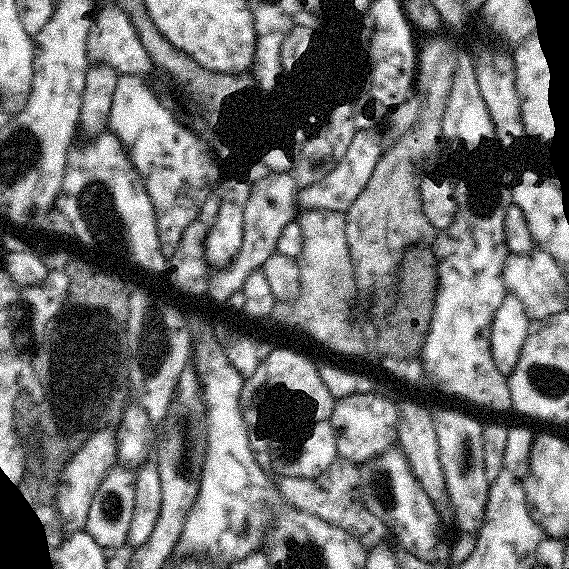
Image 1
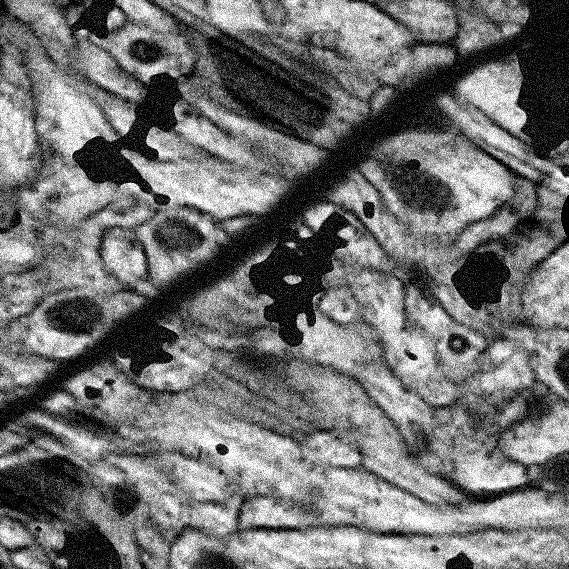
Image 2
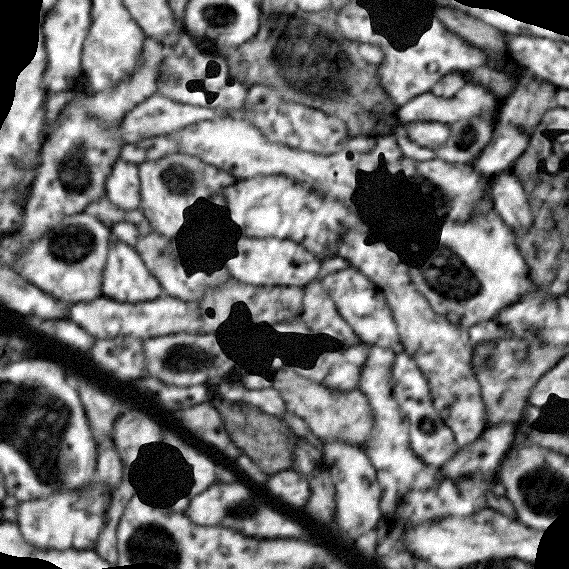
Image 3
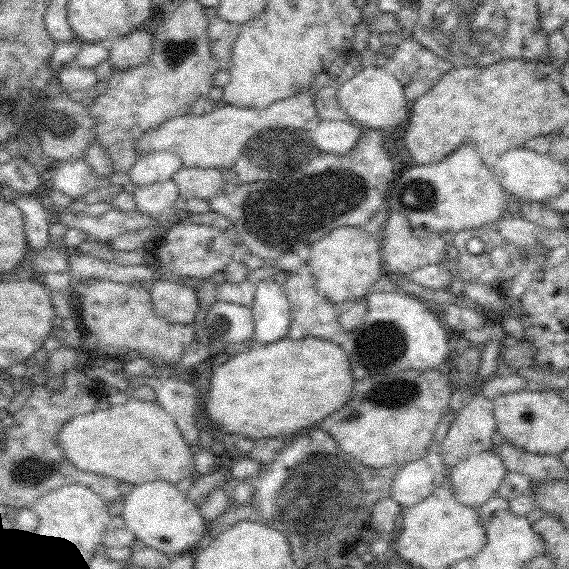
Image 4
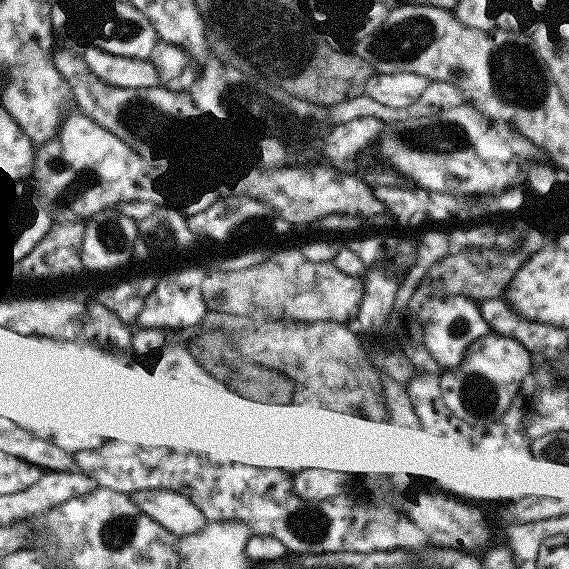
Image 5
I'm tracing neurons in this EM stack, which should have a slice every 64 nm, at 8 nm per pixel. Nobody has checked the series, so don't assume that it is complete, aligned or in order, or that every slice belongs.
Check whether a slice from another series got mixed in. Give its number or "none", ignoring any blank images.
4

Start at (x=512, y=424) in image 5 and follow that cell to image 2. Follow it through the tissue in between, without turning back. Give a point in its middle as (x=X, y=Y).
(x=472, y=459)

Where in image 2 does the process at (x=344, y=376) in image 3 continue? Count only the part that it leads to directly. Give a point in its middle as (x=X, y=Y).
(x=342, y=305)

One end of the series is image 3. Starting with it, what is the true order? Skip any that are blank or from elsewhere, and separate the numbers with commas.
3, 2, 1, 5

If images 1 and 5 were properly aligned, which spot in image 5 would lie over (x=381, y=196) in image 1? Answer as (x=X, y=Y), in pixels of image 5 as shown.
(x=359, y=372)

